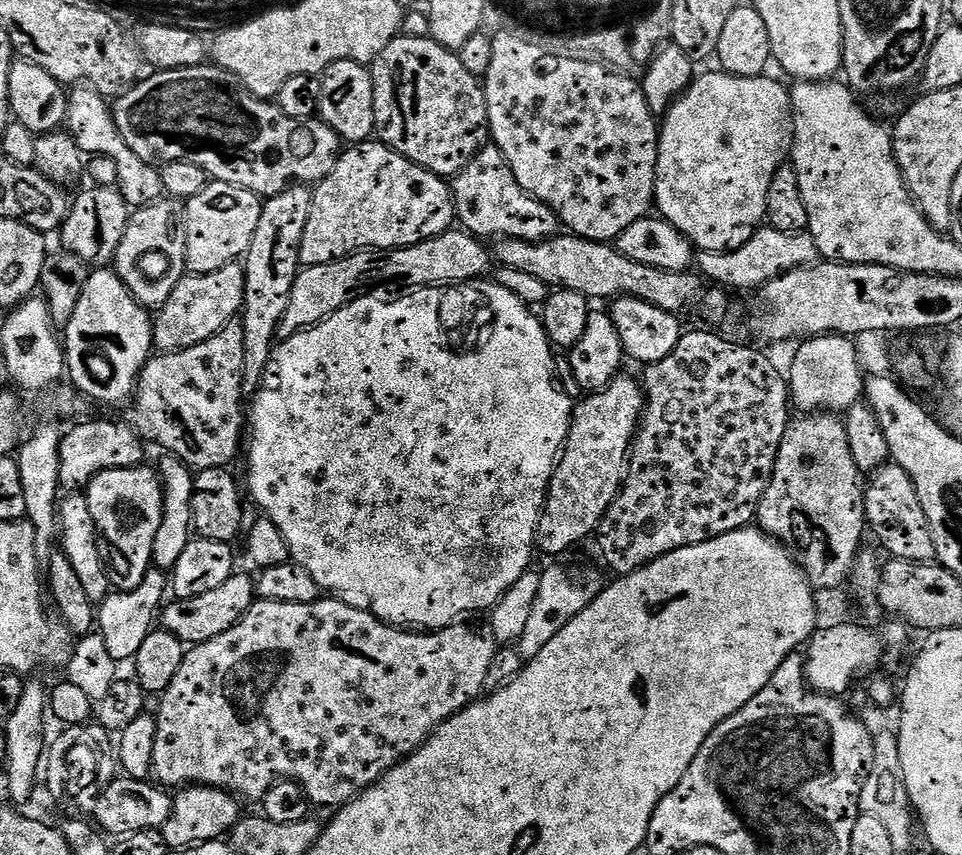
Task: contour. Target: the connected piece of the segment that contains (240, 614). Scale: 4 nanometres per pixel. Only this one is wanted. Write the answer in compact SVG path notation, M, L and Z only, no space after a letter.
M233 574L230 578L226 578L226 582L222 582L222 586L218 586L218 590L209 590L207 594L198 594L198 598L173 599L172 604L165 603L162 608L162 618L164 614L162 628L163 631L174 634L174 638L178 638L186 646L210 642L210 638L218 638L218 634L226 634L226 630L234 627L252 609L252 605L256 603L257 599L255 579L251 575L248 577Z

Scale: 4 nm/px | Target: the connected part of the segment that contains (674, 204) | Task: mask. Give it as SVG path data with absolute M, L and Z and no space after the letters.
M715 70L705 76L697 75L692 85L672 103L659 125L660 153L656 163L656 198L655 207L660 208L659 215L669 220L674 227L686 234L693 249L700 252L733 252L742 247L765 223L768 211L766 198L770 194L770 182L774 174L792 155L792 97L787 87L783 88L776 80L771 80L768 74L762 76L731 76L729 72Z

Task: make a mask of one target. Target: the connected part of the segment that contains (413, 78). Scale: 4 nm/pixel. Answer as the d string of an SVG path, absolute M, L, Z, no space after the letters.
M401 34L395 36L390 42L390 46L386 46L386 50L382 50L382 54L378 54L378 58L372 61L370 71L374 82L375 135L378 137L379 143L384 144L387 148L393 148L394 151L402 154L410 162L422 166L427 172L432 172L435 176L451 178L457 176L484 149L485 144L489 143L488 107L484 97L484 85L477 76L470 74L470 70L466 70L466 66L462 66L459 55L453 49L443 48L439 42L427 36L405 36Z

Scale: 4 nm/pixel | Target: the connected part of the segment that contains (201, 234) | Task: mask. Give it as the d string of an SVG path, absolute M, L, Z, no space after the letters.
M219 182L209 183L202 194L186 201L186 207L186 268L189 273L213 272L239 261L247 253L264 209L261 197L250 190Z

